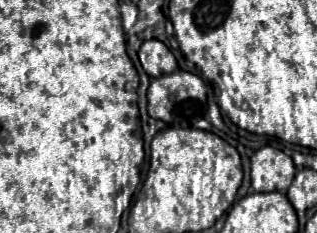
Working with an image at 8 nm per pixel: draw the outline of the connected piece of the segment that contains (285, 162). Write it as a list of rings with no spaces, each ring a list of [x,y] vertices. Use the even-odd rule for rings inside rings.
[[[265,145],[251,157],[251,185],[255,191],[285,193],[295,177],[295,163],[281,149]]]

